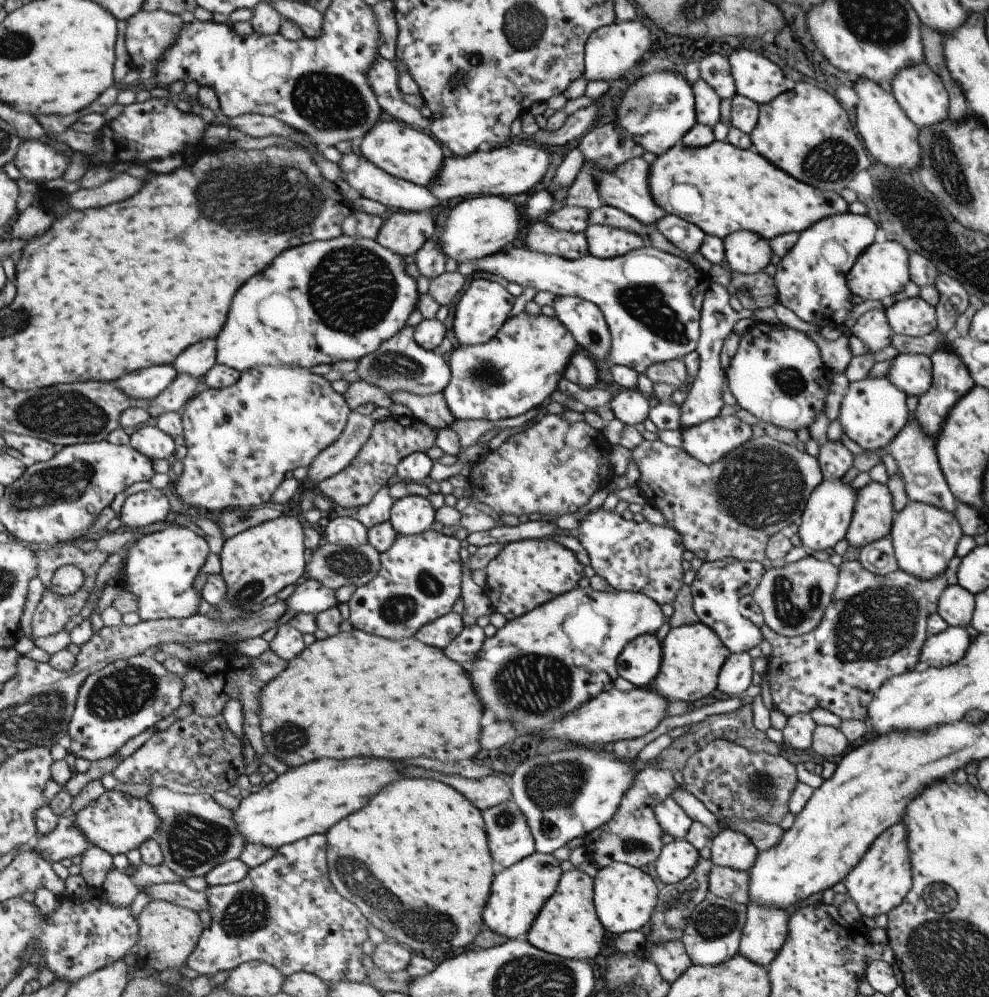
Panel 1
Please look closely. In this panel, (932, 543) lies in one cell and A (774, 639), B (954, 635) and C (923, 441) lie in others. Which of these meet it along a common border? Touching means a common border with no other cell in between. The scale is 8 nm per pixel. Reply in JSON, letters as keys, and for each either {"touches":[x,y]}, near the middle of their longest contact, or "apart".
{"A":{"touches":[919,577]},"B":"apart","C":{"touches":[931,504]}}

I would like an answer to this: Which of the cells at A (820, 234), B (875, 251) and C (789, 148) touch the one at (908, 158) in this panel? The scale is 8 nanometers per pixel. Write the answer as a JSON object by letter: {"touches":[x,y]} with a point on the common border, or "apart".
{"A":"apart","B":"apart","C":{"touches":[860,139]}}

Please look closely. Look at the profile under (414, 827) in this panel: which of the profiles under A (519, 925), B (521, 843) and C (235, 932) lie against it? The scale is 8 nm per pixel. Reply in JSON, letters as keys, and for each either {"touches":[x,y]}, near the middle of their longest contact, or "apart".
{"A":{"touches":[489,901]},"B":{"touches":[489,841]},"C":{"touches":[336,887]}}

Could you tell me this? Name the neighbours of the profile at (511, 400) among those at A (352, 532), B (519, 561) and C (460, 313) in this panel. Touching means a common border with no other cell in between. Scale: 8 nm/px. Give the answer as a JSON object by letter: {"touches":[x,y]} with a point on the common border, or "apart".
{"A":"apart","B":"apart","C":{"touches":[486,341]}}

